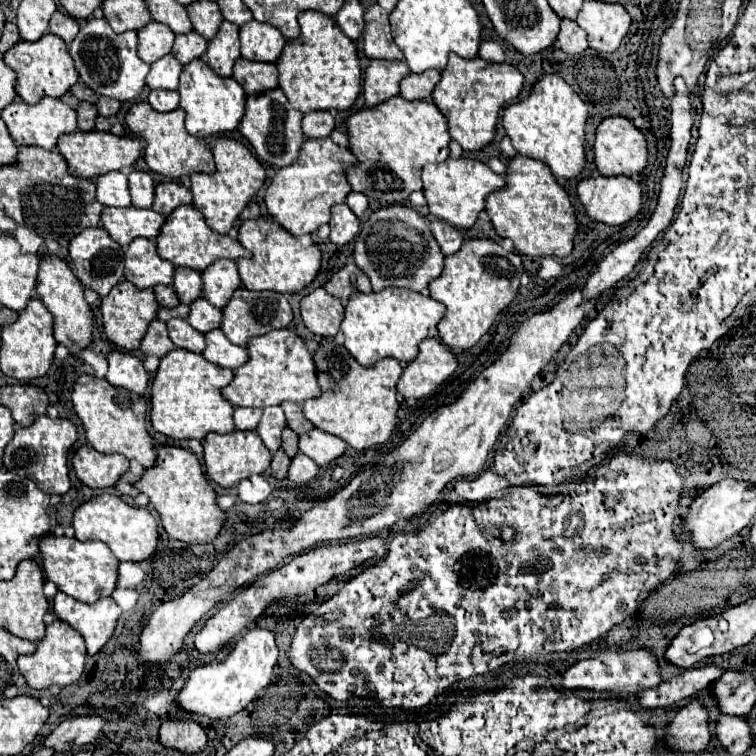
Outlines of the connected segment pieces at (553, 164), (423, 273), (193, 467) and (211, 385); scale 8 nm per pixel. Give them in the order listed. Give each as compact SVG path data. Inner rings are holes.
M555 73L541 75L523 101L503 109L503 129L509 135L515 151L547 163L553 175L563 179L577 177L585 165L585 121L587 105Z
M391 205L381 207L369 215L363 229L359 231L355 239L353 259L355 265L371 279L373 291L381 291L385 287L403 287L411 291L423 291L427 289L429 281L441 275L443 271L443 253L439 251L437 241L433 239L429 225L425 219L421 219L411 207L407 205ZM401 227L411 227L421 235L421 251L413 251L413 243L401 237Z
M159 445L155 451L155 465L145 469L135 487L149 497L169 537L187 543L211 543L225 521L225 513L215 503L217 495L207 483L199 459L191 451L175 445Z
M173 349L161 357L151 383L151 425L171 439L203 439L207 433L231 433L233 405L223 399L221 389L233 379L233 371L209 363L203 355L187 349Z

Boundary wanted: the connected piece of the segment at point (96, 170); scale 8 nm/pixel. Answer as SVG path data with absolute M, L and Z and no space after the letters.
M73 131L59 137L57 149L65 157L67 169L71 175L81 177L81 179L95 179L103 173L131 167L137 161L137 157L143 153L145 143L137 137L119 137L119 135L103 133L103 131Z

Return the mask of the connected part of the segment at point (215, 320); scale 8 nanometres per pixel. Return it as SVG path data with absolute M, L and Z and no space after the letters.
M203 297L195 299L195 301L189 305L189 309L191 309L191 311L189 311L187 323L189 323L191 327L195 327L197 331L207 333L207 331L219 327L219 323L221 323L221 311L219 311L215 305L207 303Z

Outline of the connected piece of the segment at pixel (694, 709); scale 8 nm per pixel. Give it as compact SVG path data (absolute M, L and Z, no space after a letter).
M699 699L687 703L667 729L667 745L679 751L705 751L711 737L709 711Z

